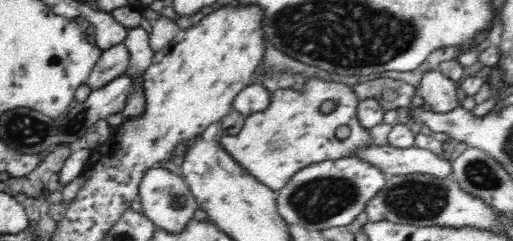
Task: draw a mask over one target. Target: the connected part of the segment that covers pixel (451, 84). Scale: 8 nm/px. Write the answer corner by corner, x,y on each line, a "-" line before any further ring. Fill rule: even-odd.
435,70
422,77
419,95
424,98
425,107
429,110
450,113
461,107
461,101
456,97
458,84

